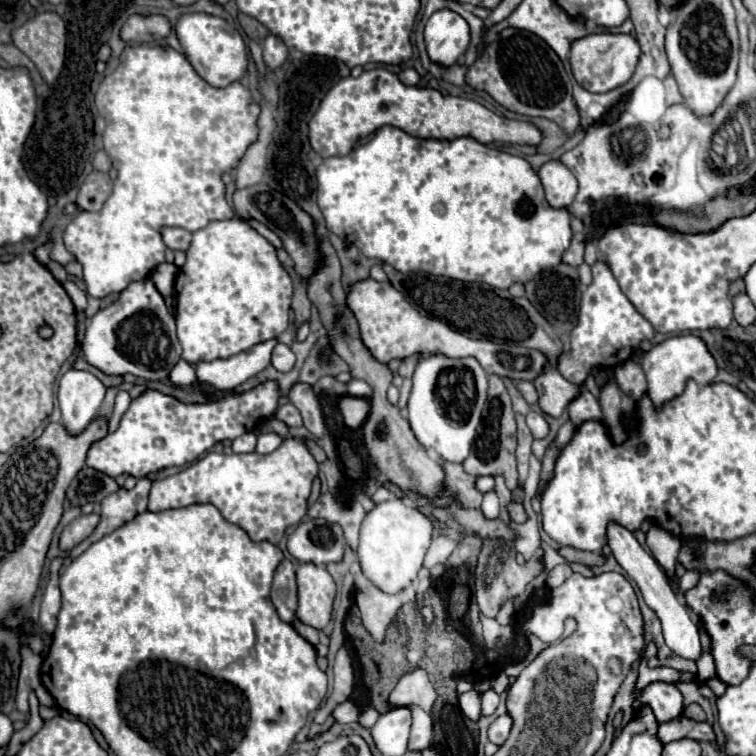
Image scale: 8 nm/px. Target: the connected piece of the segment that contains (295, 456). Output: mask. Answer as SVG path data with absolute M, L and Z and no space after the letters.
M287 438L275 452L271 454L207 454L205 458L197 460L195 464L187 466L185 470L167 476L163 480L155 480L149 492L149 512L161 512L161 510L169 510L169 508L183 508L183 506L191 506L191 504L213 504L227 522L237 524L239 528L243 528L249 538L253 542L271 542L271 544L279 544L279 540L283 538L285 530L289 526L295 526L301 522L301 518L307 512L307 500L311 494L311 484L317 476L317 462L311 456L311 452L307 450L307 446L297 440L297 438Z

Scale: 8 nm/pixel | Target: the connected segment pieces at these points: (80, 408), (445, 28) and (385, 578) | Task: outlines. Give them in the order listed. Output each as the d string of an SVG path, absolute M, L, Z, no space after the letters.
M69 370L59 380L57 400L61 408L63 426L71 436L81 434L97 416L105 398L103 382L91 372Z
M437 10L425 26L425 44L433 62L453 66L469 46L469 26L457 12Z
M391 498L377 504L361 524L359 536L359 564L361 572L383 592L395 594L407 588L423 566L425 552L431 544L433 524L417 508L407 506L401 498Z

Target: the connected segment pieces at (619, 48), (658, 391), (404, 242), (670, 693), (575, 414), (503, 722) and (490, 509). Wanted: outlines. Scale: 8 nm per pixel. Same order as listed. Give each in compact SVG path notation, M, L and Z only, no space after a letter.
M591 34L571 46L571 70L579 86L589 92L609 92L633 76L639 62L639 44L629 34Z
M693 334L673 336L653 346L649 352L643 354L639 364L647 376L647 396L657 410L671 398L679 396L685 390L689 380L695 380L699 386L705 386L705 384L711 384L717 376L717 364L713 356L707 352L707 346L703 344L703 340L699 340Z
M383 126L381 130L377 130L377 134L367 144L355 146L347 156L325 158L317 166L315 178L317 178L317 204L323 212L327 230L337 234L341 240L353 244L355 248L359 248L359 252L363 256L387 262L399 272L427 272L427 274L447 276L447 278L461 282L485 282L485 284L491 284L493 288L509 288L515 282L525 284L533 276L537 276L541 270L557 266L561 262L563 250L569 248L571 216L567 210L555 210L553 206L549 206L549 202L545 202L541 180L533 172L529 162L519 156L511 156L507 152L489 148L473 138L463 136L463 138L455 138L455 140L421 140L421 138L409 136L401 128Z
M667 682L649 684L635 700L635 708L639 708L641 704L649 704L659 722L669 722L683 714L683 696L675 684Z
M583 390L571 404L569 404L569 416L571 416L571 422L573 426L581 426L583 422L587 420L595 420L595 422L603 422L603 414L601 414L601 408L599 408L599 402L591 396L591 392Z
M507 714L495 718L495 722L489 726L489 732L487 732L489 742L501 746L501 744L507 740L509 732L511 732L511 724L513 724L513 720L511 720Z
M487 492L487 494L483 496L481 512L483 512L487 518L497 518L497 516L499 516L499 502L497 502L495 492Z

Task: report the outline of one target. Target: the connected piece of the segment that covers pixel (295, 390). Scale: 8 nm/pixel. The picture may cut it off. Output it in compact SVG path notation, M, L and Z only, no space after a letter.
M295 382L289 390L289 402L293 406L297 406L297 410L303 416L303 424L305 428L315 436L323 436L325 434L325 424L323 424L323 416L321 416L321 408L317 402L317 396L313 392L311 384L303 384L303 382Z

